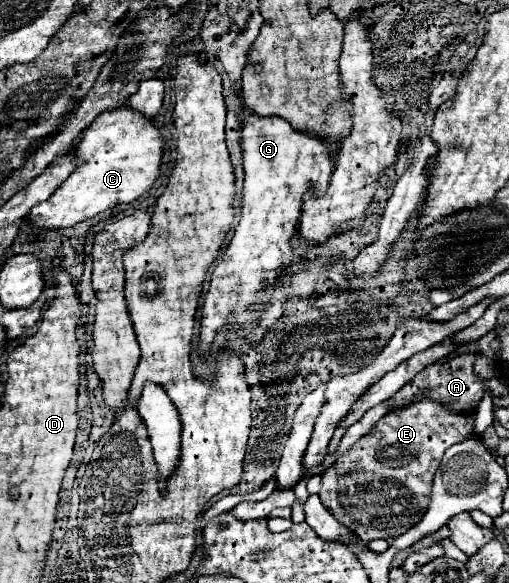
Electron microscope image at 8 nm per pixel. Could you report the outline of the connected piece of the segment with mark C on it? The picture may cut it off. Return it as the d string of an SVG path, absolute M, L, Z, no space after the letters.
M125 106L103 112L75 144L75 156L81 158L83 164L71 172L49 200L37 204L27 218L37 228L59 230L93 218L121 202L133 202L145 194L159 176L161 154L163 142L159 130L145 116Z

